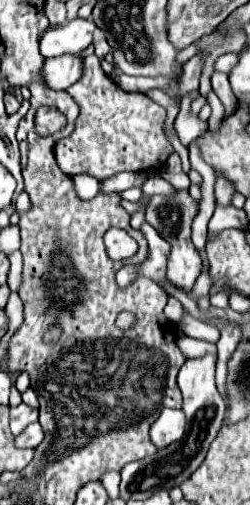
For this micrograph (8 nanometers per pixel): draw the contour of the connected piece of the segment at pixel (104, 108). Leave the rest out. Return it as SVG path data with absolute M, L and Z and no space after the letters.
M96 54L84 58L80 80L74 82L74 86L70 86L66 92L78 104L80 114L76 118L74 132L70 136L58 140L56 146L54 146L56 162L58 162L60 170L64 170L64 174L70 174L70 176L76 176L76 174L92 174L98 180L106 180L106 178L110 178L110 176L114 176L118 172L156 170L172 154L172 146L170 146L170 142L164 136L166 108L160 106L160 104L156 104L154 100L150 100L146 94L140 94L140 92L124 92L122 88L118 88L104 74L104 70L100 66L100 58Z

